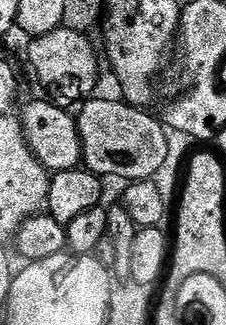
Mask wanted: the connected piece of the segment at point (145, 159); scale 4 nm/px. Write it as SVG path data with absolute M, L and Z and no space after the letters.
M89 99L76 114L78 133L82 141L84 168L102 178L122 177L122 182L148 181L156 178L157 172L169 157L170 134L164 124L149 111L136 105L126 105L124 100L95 101Z

